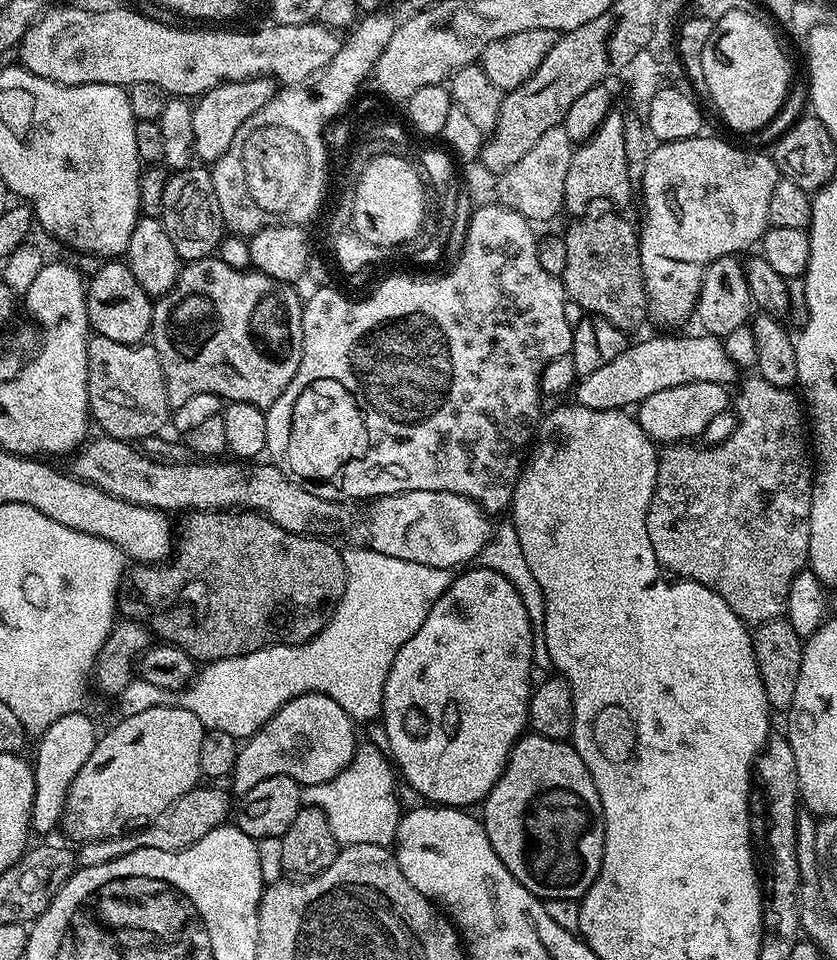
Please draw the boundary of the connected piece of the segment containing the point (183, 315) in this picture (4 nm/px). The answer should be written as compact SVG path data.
M218 258L206 260L194 260L185 263L181 267L174 286L164 296L159 297L152 306L152 330L150 343L152 349L158 354L162 362L162 374L166 378L166 394L168 395L169 409L175 410L186 402L186 398L194 398L199 392L215 392L225 401L250 402L254 406L267 410L269 406L290 386L290 382L296 377L298 366L302 362L302 350L304 349L304 335L302 334L302 296L295 292L292 284L283 284L280 280L270 278L266 274L255 270L241 270L232 268L226 262Z

